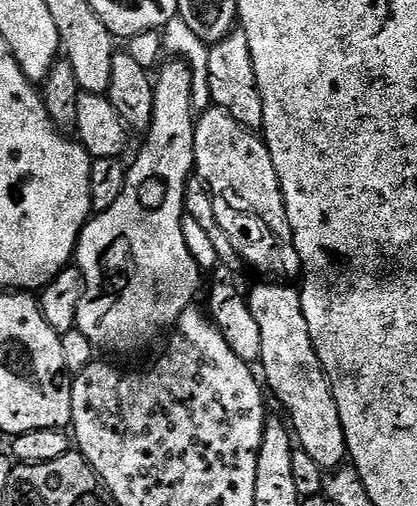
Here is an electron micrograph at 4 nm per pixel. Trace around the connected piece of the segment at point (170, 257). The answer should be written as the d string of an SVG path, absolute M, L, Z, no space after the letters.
M167 59L158 65L153 80L153 118L145 134L147 141L143 149L136 154L135 161L130 161L125 190L121 190L121 198L117 198L109 210L98 213L91 218L95 220L84 226L83 241L79 244L77 267L83 274L83 293L79 295L75 326L99 350L112 348L115 352L135 352L145 347L158 332L166 333L179 321L183 311L192 307L194 300L191 299L199 288L201 264L193 249L185 246L183 233L186 188L195 172L197 105L193 74L186 60Z

